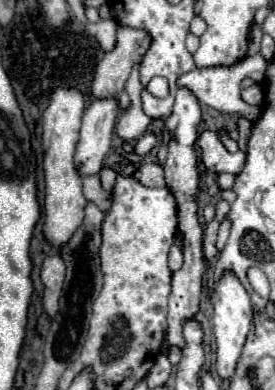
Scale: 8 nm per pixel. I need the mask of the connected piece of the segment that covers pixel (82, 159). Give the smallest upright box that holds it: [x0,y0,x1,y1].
[75,98,117,174]

